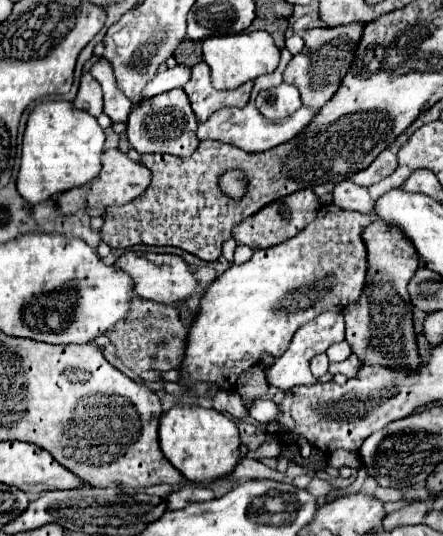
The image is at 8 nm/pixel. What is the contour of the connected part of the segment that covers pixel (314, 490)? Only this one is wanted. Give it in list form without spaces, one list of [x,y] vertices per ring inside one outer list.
[[[312,478],[310,484],[306,486],[306,490],[308,490],[312,496],[316,496],[316,498],[318,498],[318,496],[326,496],[330,488],[332,488],[332,486],[330,486],[328,482],[320,480],[320,478]]]

